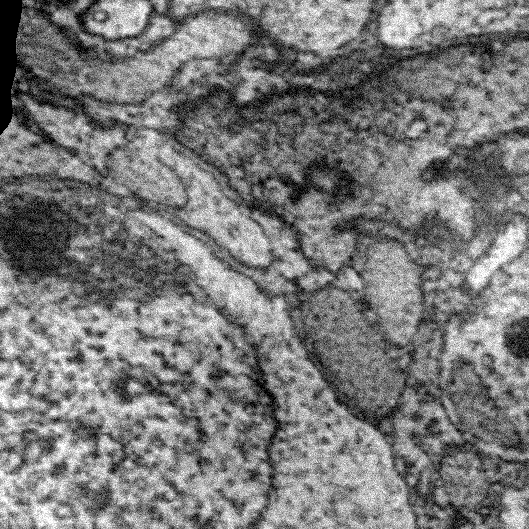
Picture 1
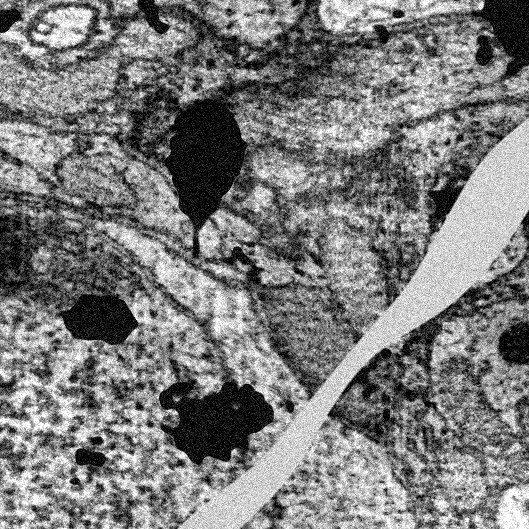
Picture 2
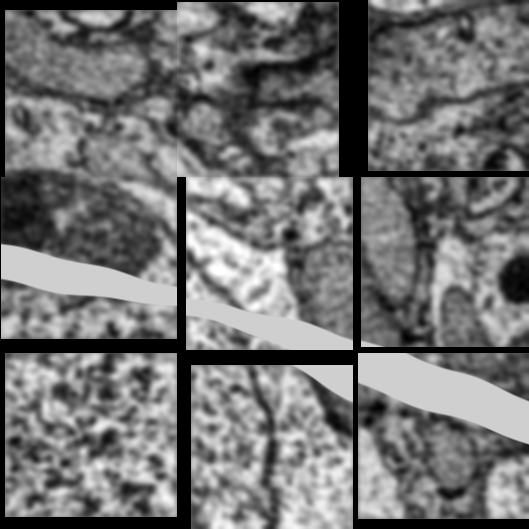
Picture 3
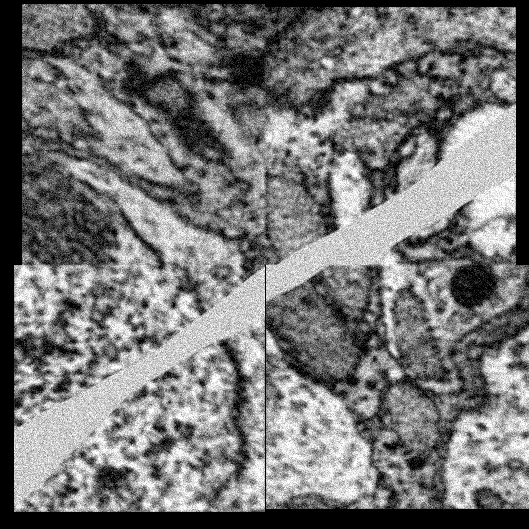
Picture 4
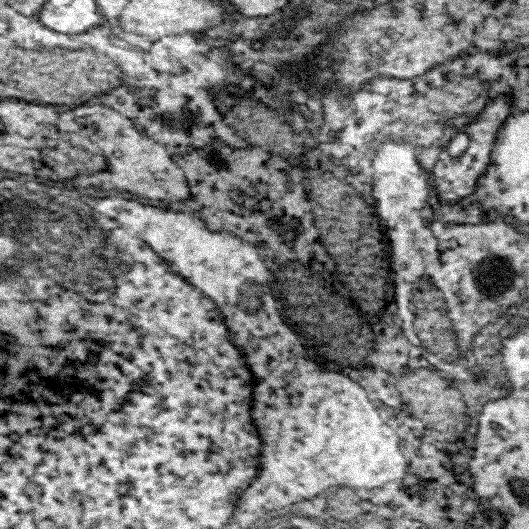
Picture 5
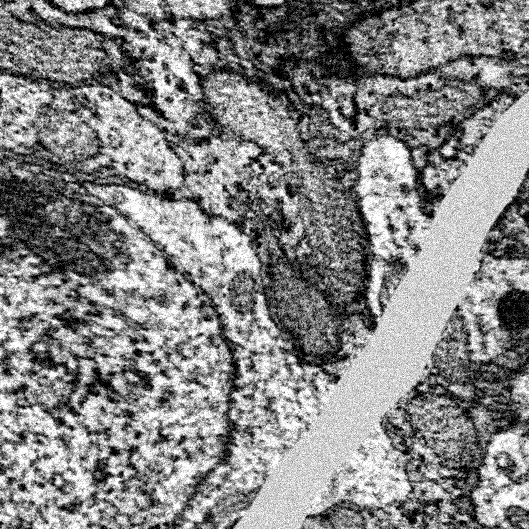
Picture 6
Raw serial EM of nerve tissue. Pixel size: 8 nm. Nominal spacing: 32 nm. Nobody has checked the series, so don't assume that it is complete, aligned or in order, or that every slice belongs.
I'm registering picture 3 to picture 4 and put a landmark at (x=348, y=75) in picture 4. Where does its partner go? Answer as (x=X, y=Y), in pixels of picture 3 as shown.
(x=436, y=93)

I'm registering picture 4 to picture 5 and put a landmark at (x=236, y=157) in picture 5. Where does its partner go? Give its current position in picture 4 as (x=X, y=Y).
(x=227, y=147)

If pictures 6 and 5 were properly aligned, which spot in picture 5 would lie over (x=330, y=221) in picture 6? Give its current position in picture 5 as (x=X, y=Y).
(x=347, y=227)

